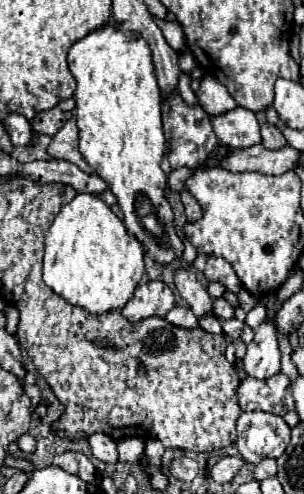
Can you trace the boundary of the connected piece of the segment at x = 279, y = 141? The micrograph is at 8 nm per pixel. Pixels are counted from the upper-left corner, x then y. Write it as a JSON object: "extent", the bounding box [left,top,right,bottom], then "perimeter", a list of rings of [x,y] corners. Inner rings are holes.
{"extent":[262,123,286,149],"perimeter":[[[266,123],[262,127],[262,145],[266,149],[280,149],[280,147],[286,145],[286,139],[284,139],[284,135],[274,125]]]}

